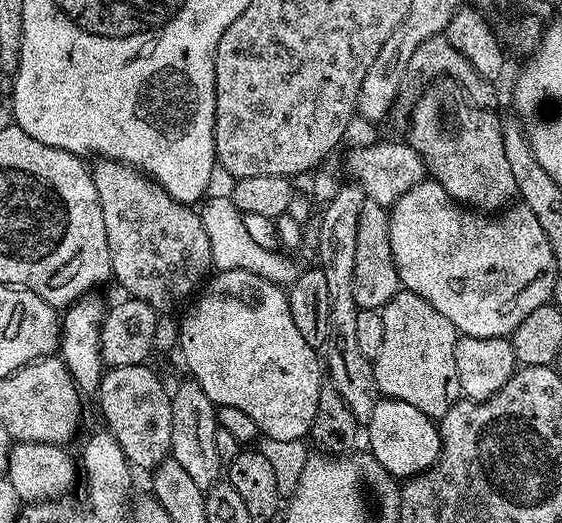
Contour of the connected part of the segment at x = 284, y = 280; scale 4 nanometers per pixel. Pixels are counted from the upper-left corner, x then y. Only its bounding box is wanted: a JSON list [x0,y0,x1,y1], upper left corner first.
[200,194,303,286]

